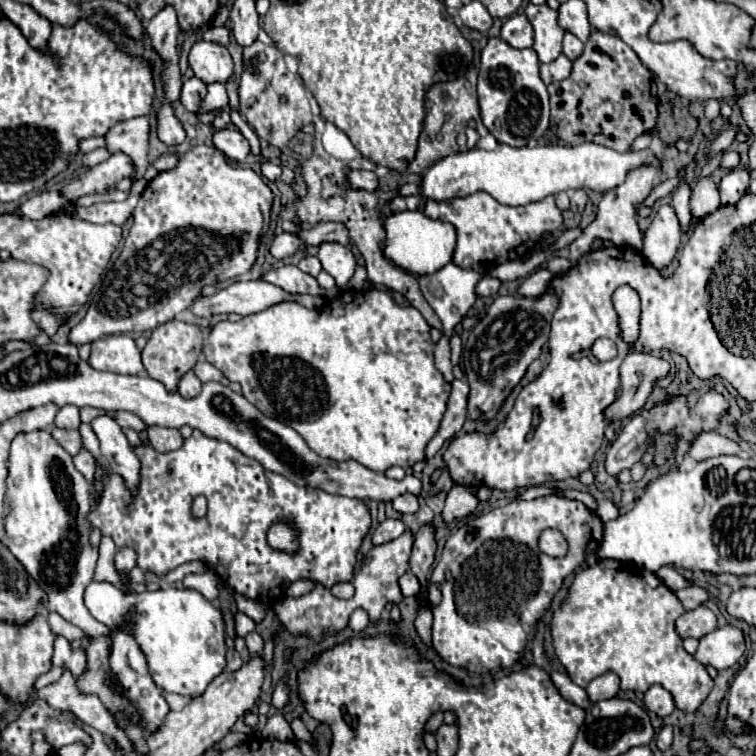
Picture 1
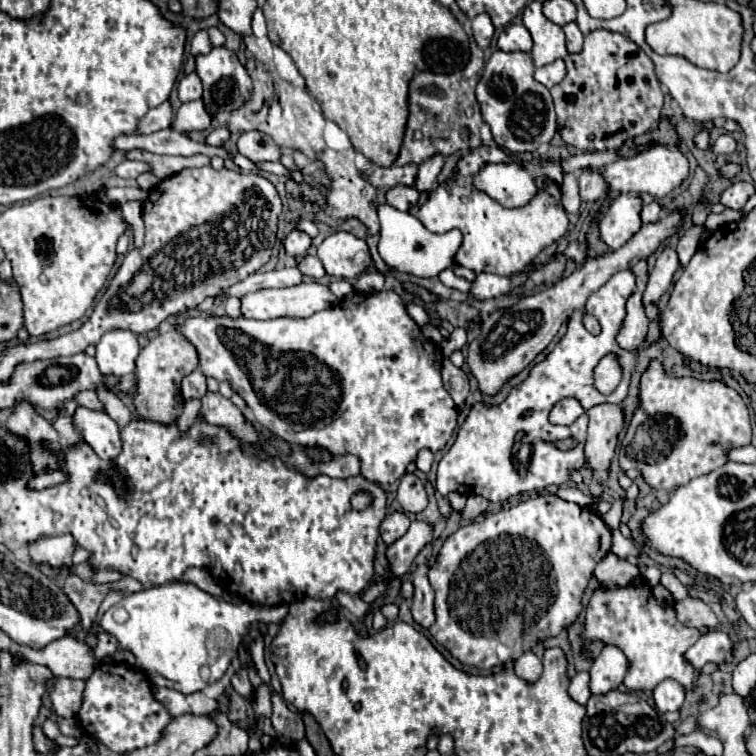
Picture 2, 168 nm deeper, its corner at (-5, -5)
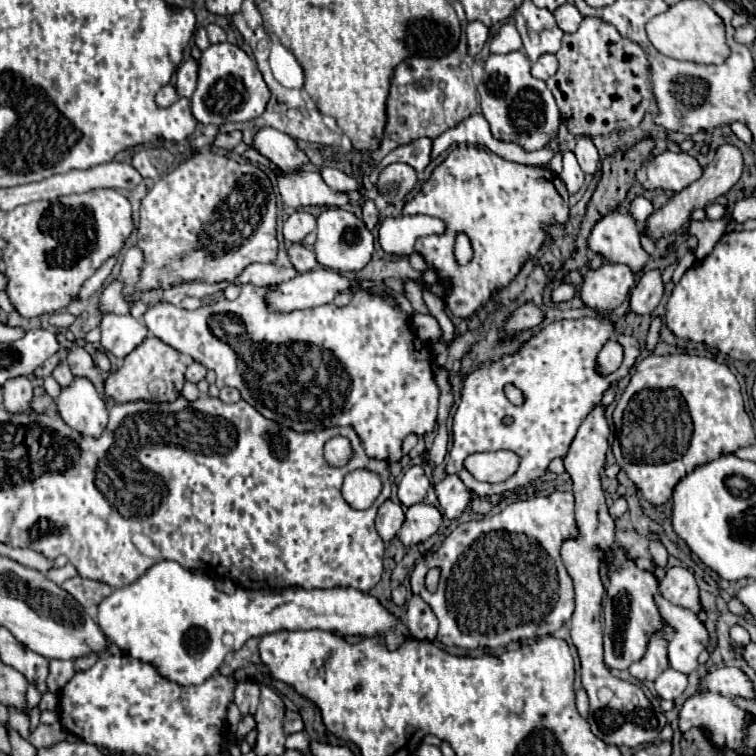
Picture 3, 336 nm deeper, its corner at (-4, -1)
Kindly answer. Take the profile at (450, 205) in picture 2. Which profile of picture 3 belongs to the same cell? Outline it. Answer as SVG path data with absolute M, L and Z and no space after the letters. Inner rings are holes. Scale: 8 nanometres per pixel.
M458 145L432 171L430 179L422 185L416 197L402 207L402 215L430 215L446 223L446 231L442 235L418 238L414 249L416 253L424 257L430 269L436 269L438 279L448 285L448 297L444 297L444 303L452 311L452 315L460 319L468 319L482 305L486 305L486 301L490 299L494 291L508 287L516 279L516 275L520 273L526 261L536 257L550 227L554 223L564 223L568 219L568 191L564 183L558 179L558 175L550 169L512 163L494 153L488 153L486 149ZM456 233L466 233L472 239L474 259L464 267L456 263L454 253L452 253Z

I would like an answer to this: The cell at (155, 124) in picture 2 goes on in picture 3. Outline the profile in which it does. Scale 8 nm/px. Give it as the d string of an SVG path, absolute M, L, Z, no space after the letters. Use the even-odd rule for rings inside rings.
M164 85L164 87L158 91L156 101L158 101L158 107L168 107L168 105L172 105L172 103L178 101L178 93L176 93L176 89L174 89L172 85Z

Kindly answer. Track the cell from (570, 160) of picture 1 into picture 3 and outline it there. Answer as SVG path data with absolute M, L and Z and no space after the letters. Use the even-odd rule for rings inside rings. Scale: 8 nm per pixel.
M664 151L662 155L654 157L652 163L646 165L646 189L666 189L666 191L682 191L690 183L702 177L704 167L690 157L688 153L672 153Z

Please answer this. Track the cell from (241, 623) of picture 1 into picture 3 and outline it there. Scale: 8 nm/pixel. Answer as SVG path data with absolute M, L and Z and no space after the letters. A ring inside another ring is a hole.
M286 713L286 717L284 717L284 729L286 729L286 735L302 731L304 723L302 723L300 713Z

